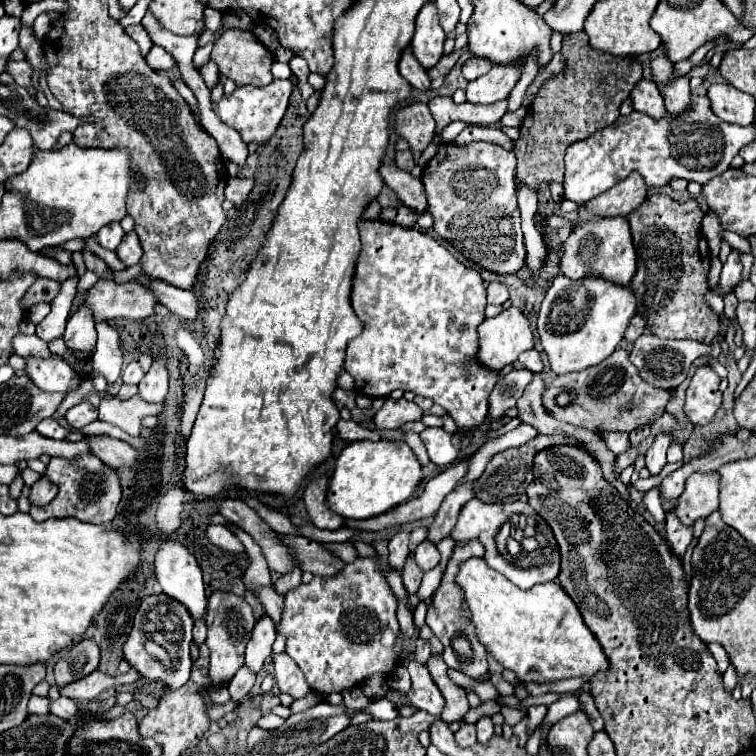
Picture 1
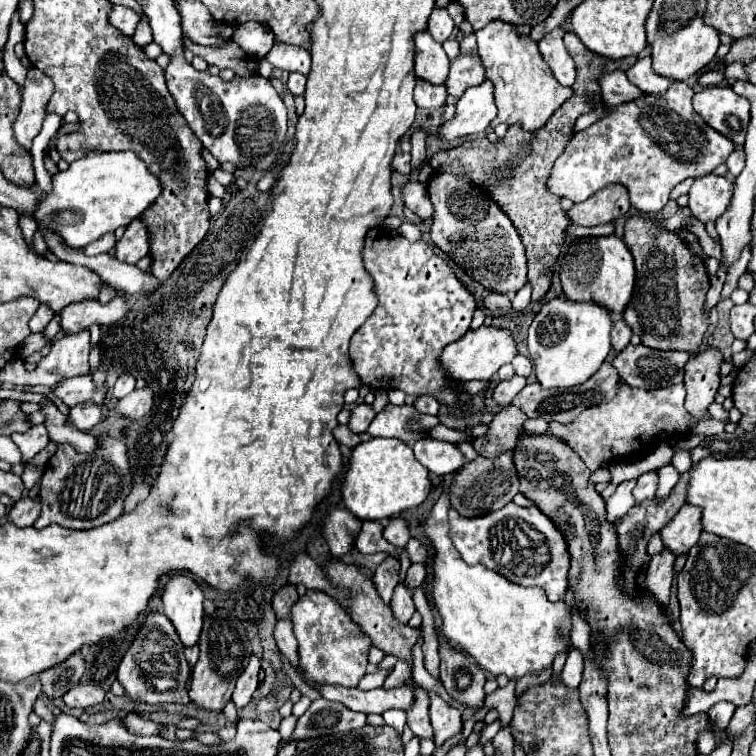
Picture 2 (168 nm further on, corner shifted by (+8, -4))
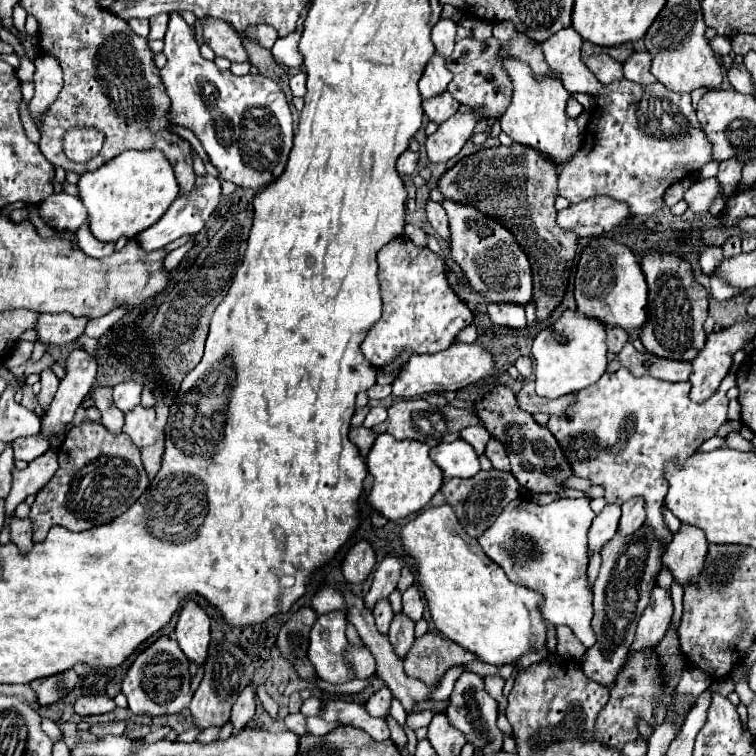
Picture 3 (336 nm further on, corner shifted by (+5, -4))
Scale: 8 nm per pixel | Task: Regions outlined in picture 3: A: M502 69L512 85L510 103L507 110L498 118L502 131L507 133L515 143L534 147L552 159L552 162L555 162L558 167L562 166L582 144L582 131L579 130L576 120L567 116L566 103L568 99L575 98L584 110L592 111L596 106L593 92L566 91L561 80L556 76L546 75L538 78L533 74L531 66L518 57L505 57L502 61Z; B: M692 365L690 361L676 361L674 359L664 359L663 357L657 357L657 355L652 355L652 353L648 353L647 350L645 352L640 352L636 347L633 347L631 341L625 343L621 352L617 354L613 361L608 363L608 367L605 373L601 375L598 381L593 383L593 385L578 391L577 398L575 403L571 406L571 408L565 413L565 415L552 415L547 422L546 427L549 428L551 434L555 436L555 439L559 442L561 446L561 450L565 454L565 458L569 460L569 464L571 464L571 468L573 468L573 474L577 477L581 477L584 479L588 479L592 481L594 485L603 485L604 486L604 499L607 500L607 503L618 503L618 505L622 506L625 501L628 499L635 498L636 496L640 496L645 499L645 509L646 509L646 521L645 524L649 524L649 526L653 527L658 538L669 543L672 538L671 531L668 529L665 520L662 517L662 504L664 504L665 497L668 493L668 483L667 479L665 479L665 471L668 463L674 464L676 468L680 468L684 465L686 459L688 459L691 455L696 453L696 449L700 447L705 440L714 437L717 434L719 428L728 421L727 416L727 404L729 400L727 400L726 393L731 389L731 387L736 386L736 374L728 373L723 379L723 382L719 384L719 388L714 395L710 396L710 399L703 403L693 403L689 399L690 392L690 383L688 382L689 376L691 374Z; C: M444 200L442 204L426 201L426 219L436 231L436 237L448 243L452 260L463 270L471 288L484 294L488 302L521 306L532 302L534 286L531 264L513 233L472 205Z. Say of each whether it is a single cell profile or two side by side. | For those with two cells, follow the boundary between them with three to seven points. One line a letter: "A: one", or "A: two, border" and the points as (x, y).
A: one
B: two, border (606, 372), (624, 366), (635, 376), (648, 375), (662, 380), (687, 382)
C: two, border (442, 204), (441, 206), (446, 213), (448, 222), (447, 242)

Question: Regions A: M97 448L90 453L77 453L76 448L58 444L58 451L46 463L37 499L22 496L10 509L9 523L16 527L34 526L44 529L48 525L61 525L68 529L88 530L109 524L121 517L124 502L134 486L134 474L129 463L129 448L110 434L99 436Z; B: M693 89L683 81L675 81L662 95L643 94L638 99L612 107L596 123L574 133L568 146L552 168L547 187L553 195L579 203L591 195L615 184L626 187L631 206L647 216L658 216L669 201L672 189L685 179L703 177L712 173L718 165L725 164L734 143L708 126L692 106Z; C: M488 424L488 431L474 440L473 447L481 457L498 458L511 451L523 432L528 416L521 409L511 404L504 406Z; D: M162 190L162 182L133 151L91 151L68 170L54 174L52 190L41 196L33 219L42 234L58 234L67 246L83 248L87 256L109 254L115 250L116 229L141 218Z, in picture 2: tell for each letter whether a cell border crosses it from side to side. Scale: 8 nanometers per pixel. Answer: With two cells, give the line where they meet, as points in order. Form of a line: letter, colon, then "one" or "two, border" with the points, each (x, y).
A: two, border (38, 497), (40, 511), (33, 525)
B: one
C: one
D: two, border (113, 233), (106, 232), (83, 248)

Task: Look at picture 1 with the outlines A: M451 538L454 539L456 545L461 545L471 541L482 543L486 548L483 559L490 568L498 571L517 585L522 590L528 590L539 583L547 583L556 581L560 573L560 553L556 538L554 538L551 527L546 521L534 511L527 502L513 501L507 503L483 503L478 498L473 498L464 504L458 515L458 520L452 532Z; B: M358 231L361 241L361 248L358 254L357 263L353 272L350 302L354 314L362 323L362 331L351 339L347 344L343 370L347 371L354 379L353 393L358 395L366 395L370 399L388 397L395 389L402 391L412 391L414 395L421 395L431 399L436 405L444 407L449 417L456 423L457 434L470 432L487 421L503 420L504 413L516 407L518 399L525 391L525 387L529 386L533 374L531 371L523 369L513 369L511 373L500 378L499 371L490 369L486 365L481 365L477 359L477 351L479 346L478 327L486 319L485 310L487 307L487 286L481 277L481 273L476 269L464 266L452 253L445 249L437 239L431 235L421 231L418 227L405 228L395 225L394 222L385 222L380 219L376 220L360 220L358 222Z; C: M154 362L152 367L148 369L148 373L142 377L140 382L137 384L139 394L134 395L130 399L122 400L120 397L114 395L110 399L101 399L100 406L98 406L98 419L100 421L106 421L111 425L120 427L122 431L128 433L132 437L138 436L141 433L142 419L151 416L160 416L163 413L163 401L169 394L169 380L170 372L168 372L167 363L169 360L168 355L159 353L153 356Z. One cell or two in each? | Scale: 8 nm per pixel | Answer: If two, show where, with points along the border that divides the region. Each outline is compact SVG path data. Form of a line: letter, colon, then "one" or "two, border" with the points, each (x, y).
A: one
B: two, border (501, 378), (488, 395), (488, 420)
C: two, border (139, 393), (149, 402), (162, 402)

